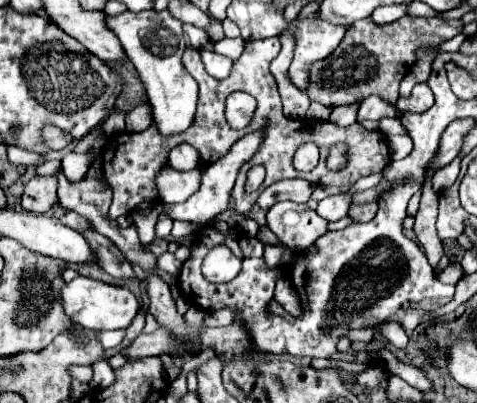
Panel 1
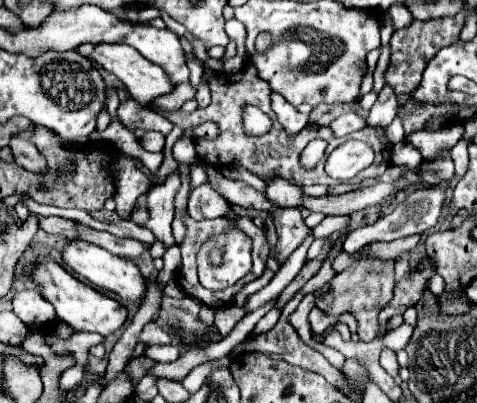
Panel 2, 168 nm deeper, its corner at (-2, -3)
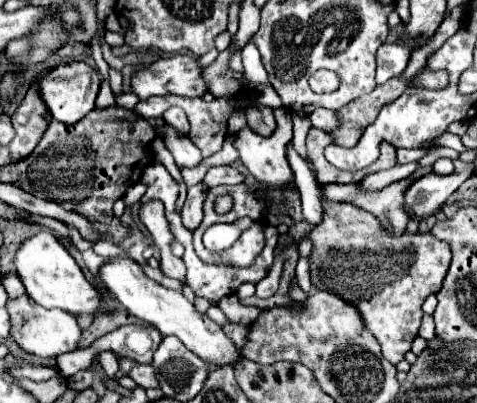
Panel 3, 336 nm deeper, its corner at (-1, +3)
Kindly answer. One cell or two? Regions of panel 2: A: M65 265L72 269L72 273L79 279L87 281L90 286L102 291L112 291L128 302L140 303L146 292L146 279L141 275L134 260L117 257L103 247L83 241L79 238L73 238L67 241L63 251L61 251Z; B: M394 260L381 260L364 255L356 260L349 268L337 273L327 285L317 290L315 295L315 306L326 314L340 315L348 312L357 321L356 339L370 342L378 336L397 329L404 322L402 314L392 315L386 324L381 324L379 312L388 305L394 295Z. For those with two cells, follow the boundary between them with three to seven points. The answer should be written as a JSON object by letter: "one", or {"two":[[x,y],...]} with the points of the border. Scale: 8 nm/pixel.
{"A":"one","B":"one"}

